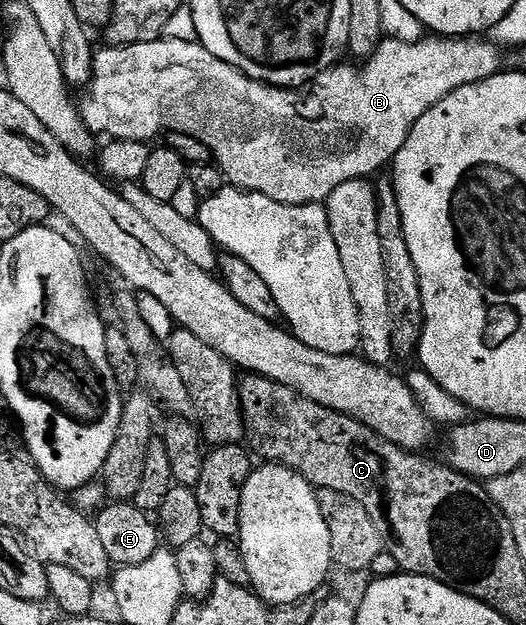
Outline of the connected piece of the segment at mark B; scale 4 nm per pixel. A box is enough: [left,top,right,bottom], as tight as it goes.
[78,35,501,205]

